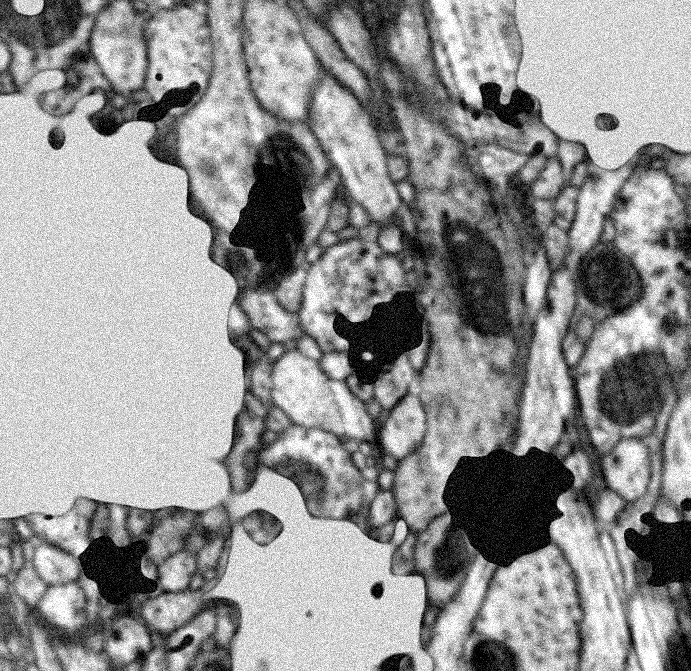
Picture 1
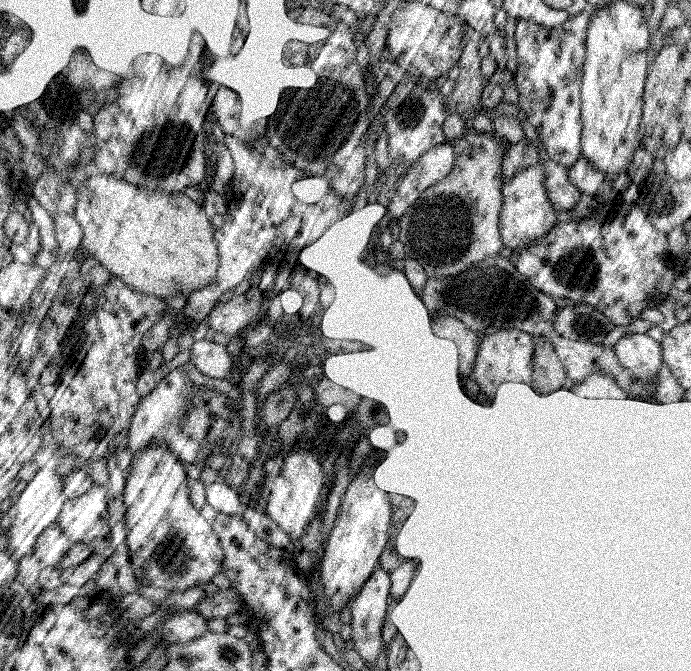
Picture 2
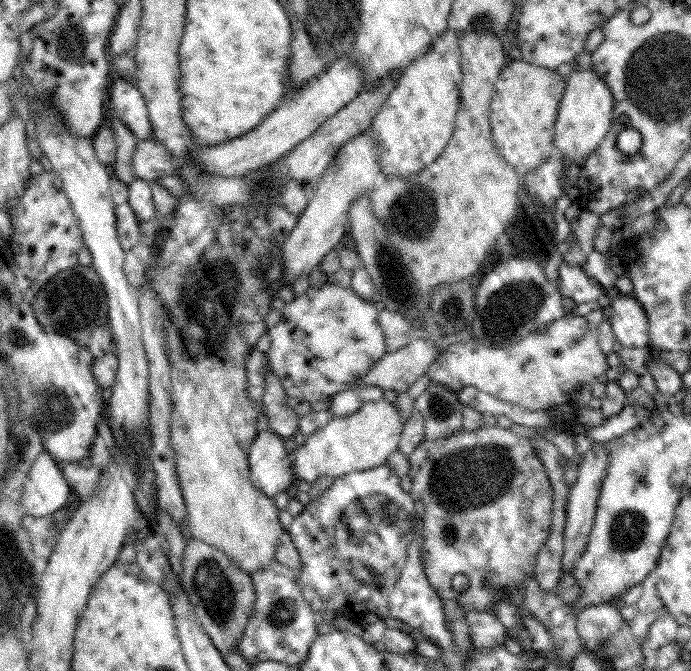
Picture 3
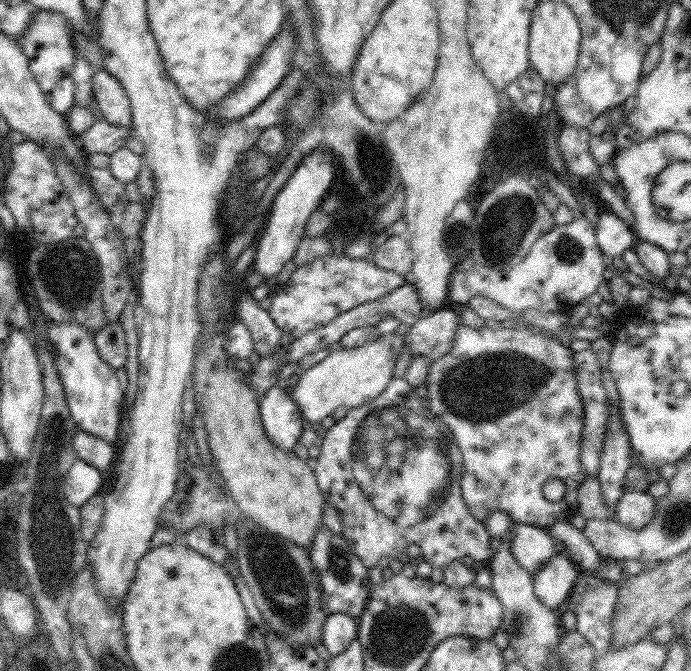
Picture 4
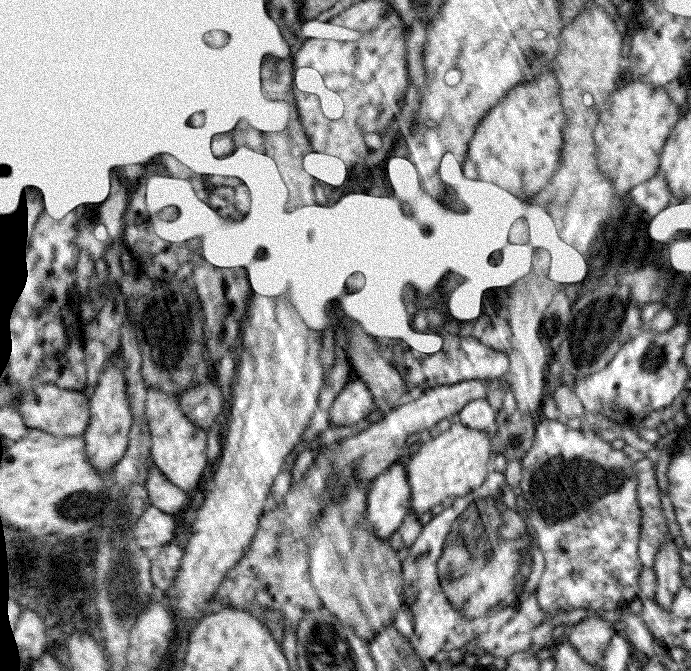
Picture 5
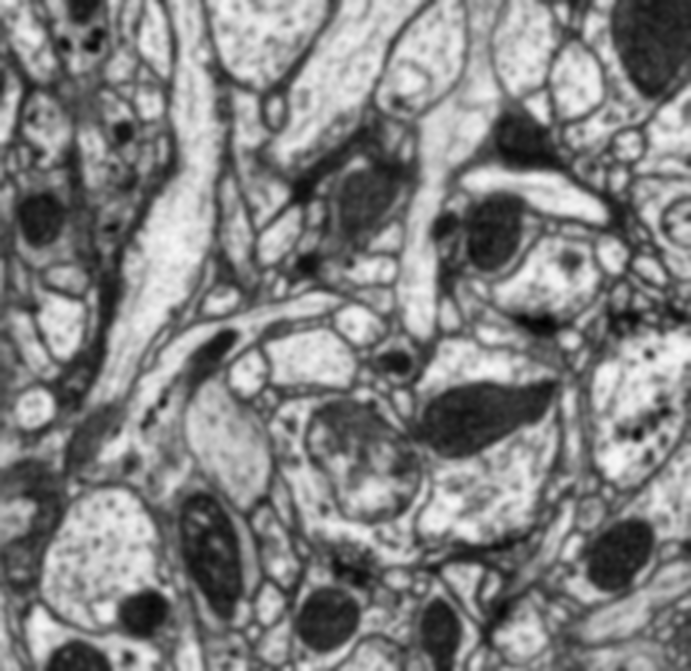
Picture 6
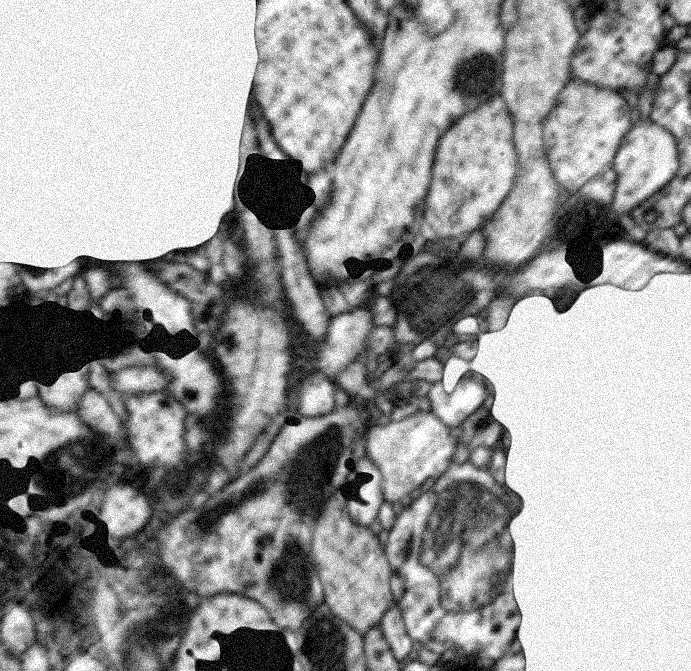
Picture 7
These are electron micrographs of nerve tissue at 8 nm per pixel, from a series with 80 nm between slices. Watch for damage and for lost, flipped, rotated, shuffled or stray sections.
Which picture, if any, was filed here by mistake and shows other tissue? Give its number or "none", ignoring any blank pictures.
2

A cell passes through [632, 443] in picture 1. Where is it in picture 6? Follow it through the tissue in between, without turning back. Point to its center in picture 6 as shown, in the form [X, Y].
[35, 408]

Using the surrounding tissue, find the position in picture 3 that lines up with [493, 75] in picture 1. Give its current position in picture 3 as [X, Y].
[207, 103]

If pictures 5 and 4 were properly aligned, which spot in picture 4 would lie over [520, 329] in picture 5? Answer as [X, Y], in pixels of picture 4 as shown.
[424, 241]

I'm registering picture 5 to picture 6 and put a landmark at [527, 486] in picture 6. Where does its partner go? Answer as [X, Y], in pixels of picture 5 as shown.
[629, 549]

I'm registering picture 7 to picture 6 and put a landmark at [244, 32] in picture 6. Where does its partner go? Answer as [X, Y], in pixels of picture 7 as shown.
[285, 97]

